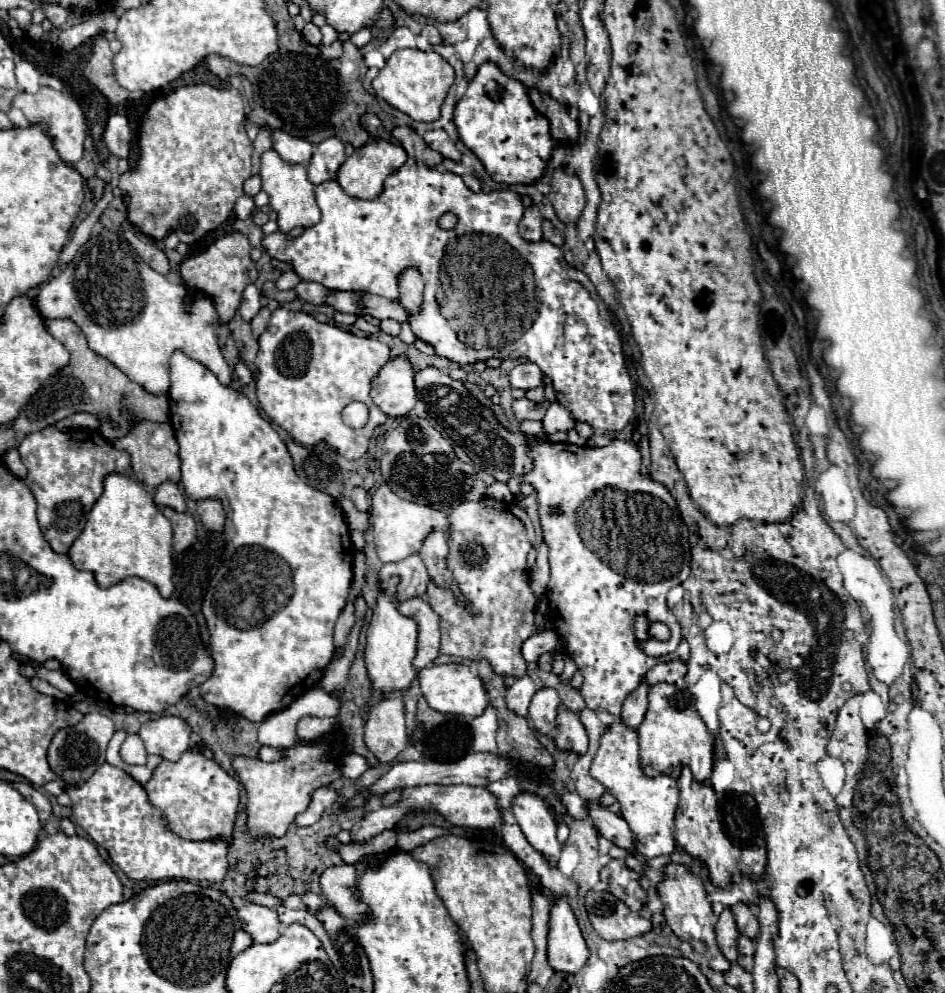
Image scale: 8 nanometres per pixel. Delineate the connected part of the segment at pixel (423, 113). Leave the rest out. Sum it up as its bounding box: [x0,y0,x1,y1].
[373,50,455,122]

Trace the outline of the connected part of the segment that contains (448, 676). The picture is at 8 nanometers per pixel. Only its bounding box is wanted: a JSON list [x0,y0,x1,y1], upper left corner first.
[417,664,489,718]

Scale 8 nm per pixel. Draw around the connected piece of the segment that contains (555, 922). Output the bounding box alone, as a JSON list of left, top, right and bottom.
[549,898,589,974]

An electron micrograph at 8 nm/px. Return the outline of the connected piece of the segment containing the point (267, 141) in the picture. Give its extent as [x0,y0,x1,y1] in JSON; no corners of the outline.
[253,128,271,174]

